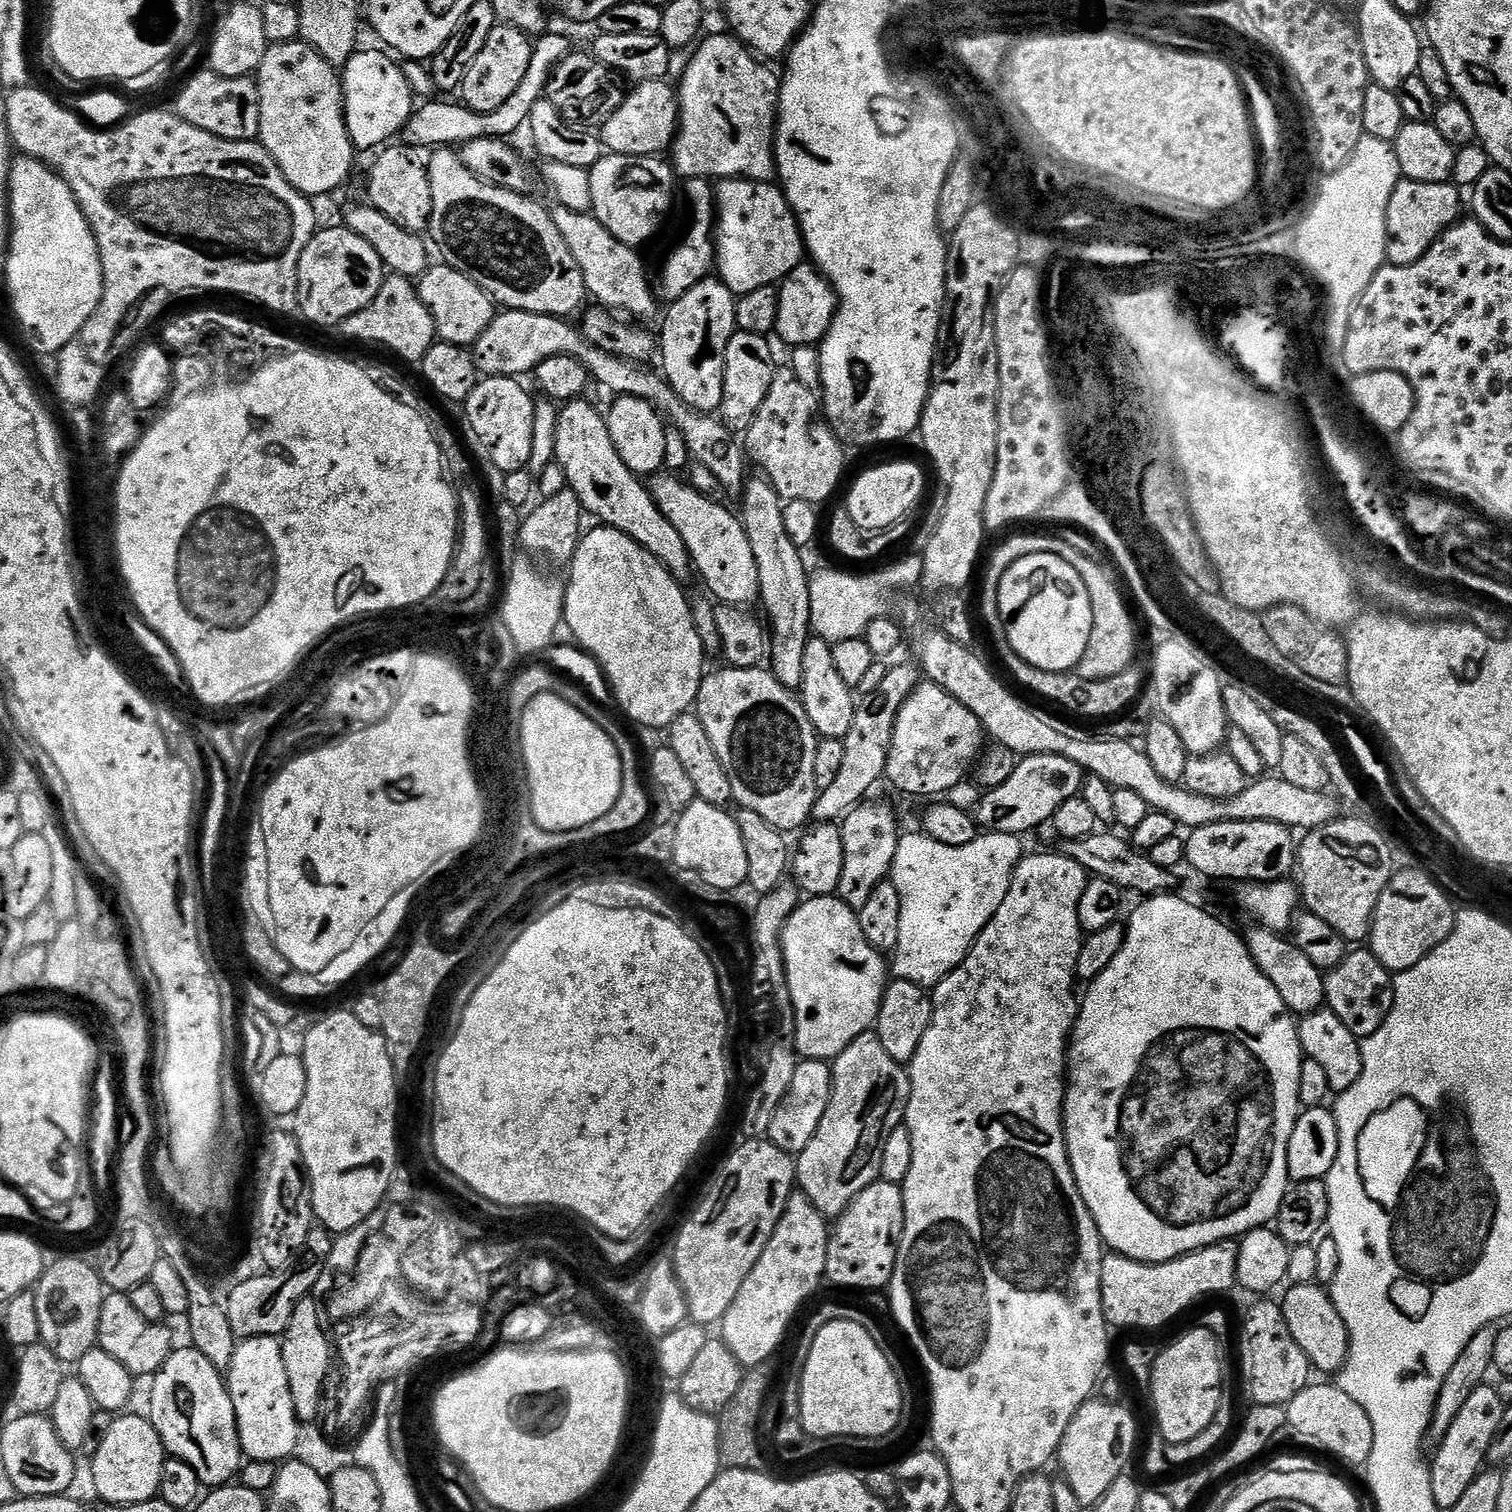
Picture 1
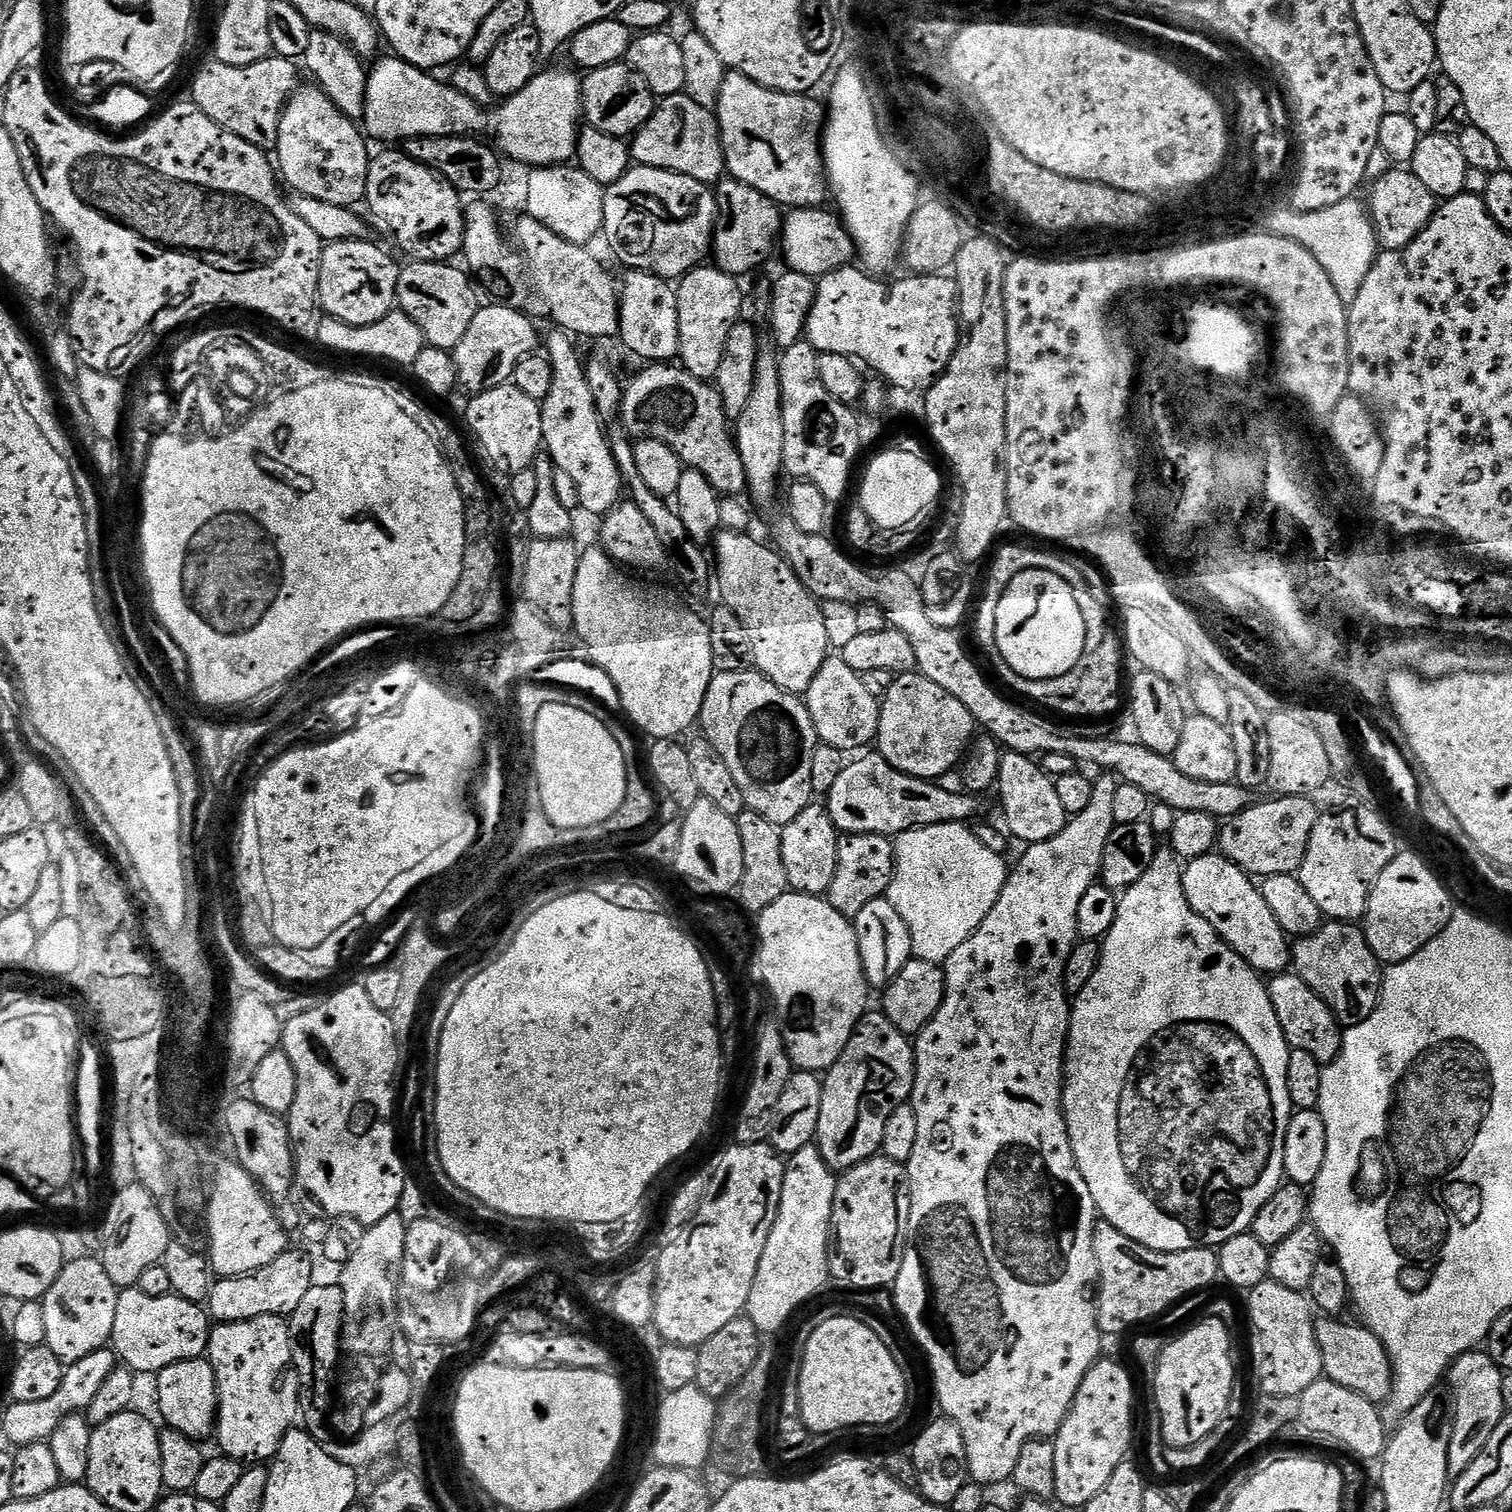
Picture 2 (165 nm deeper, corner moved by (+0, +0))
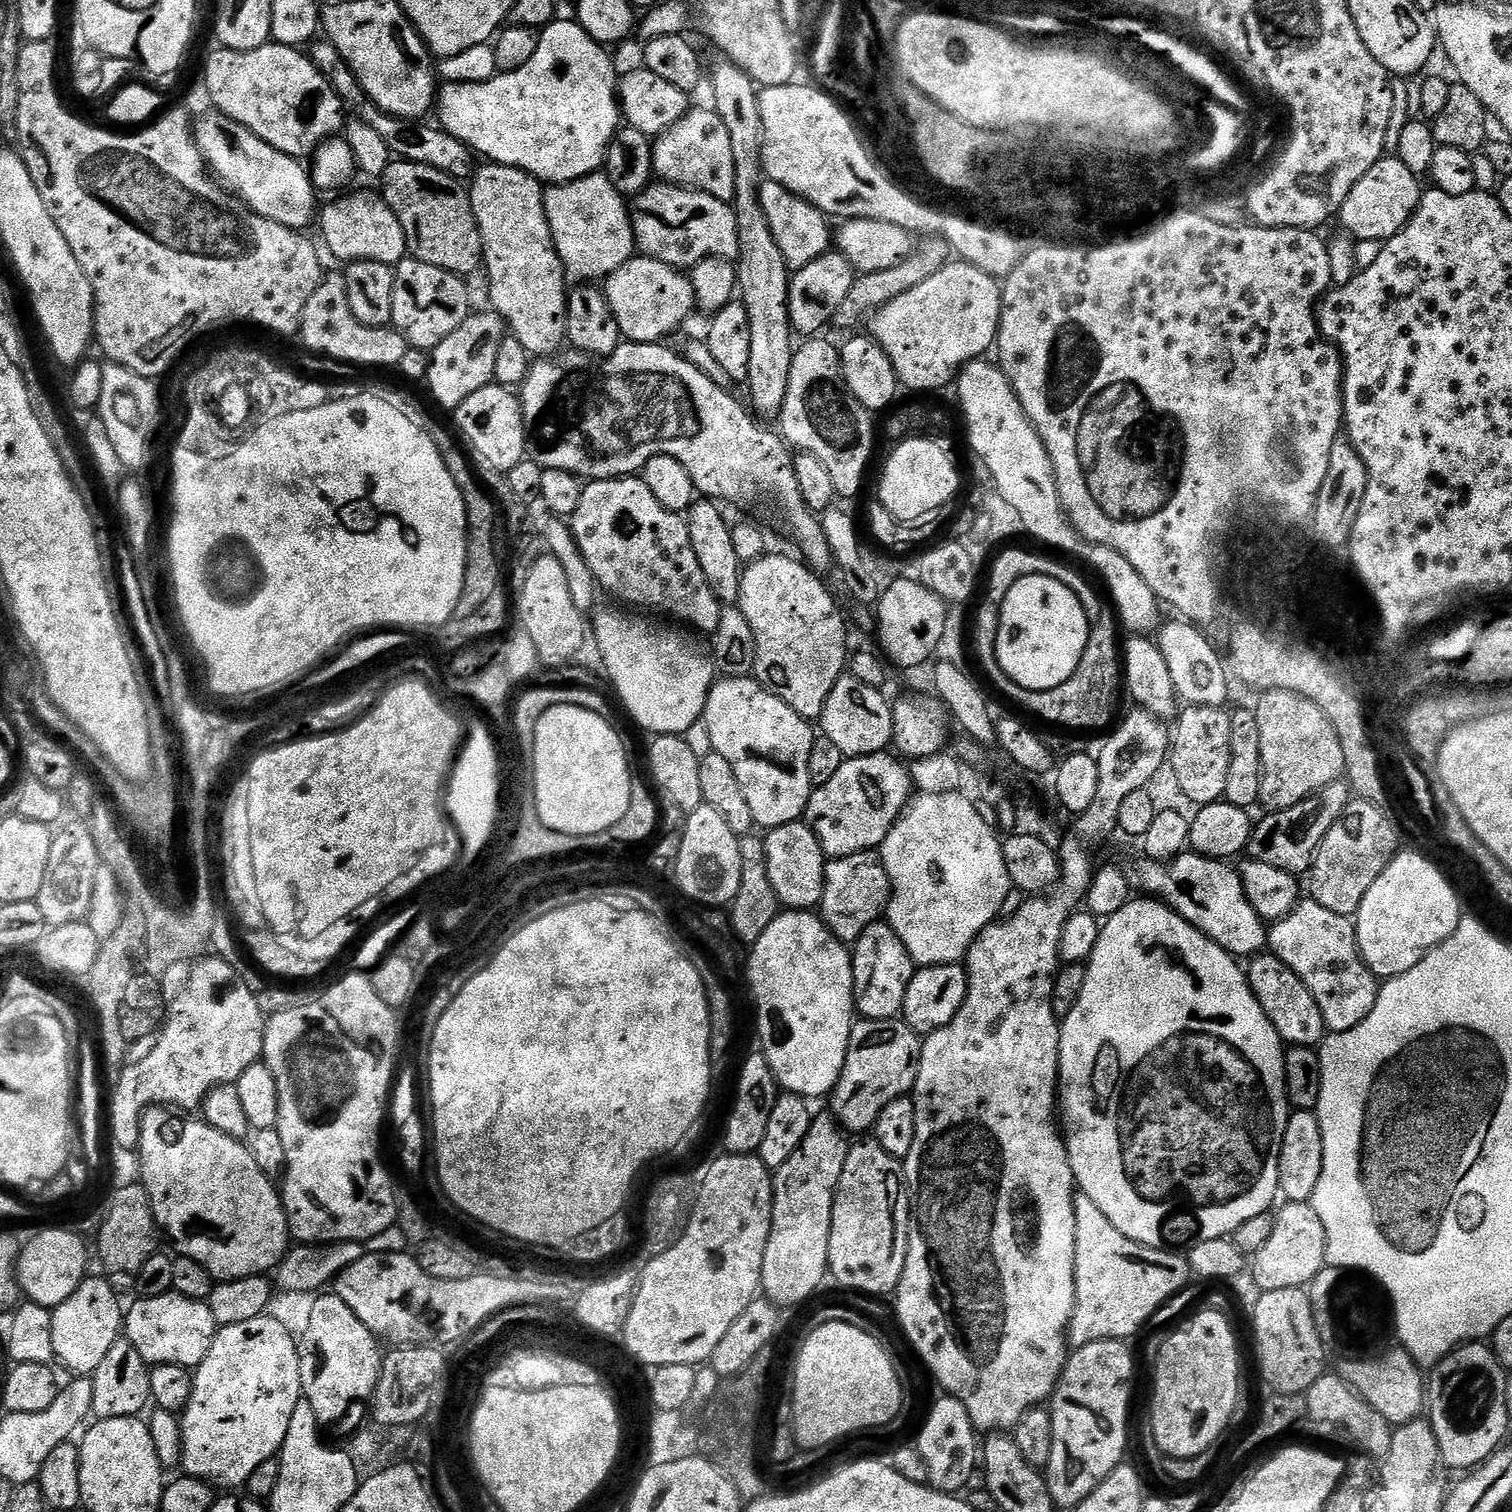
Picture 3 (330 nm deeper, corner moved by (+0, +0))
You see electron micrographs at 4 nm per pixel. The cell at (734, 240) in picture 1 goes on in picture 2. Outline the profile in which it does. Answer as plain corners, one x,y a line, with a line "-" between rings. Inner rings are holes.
827,207
794,208
783,217
779,251
784,251
784,260
794,272
805,272
808,276
819,278
827,272
851,265
856,256
856,243
844,221
835,211
827,212

